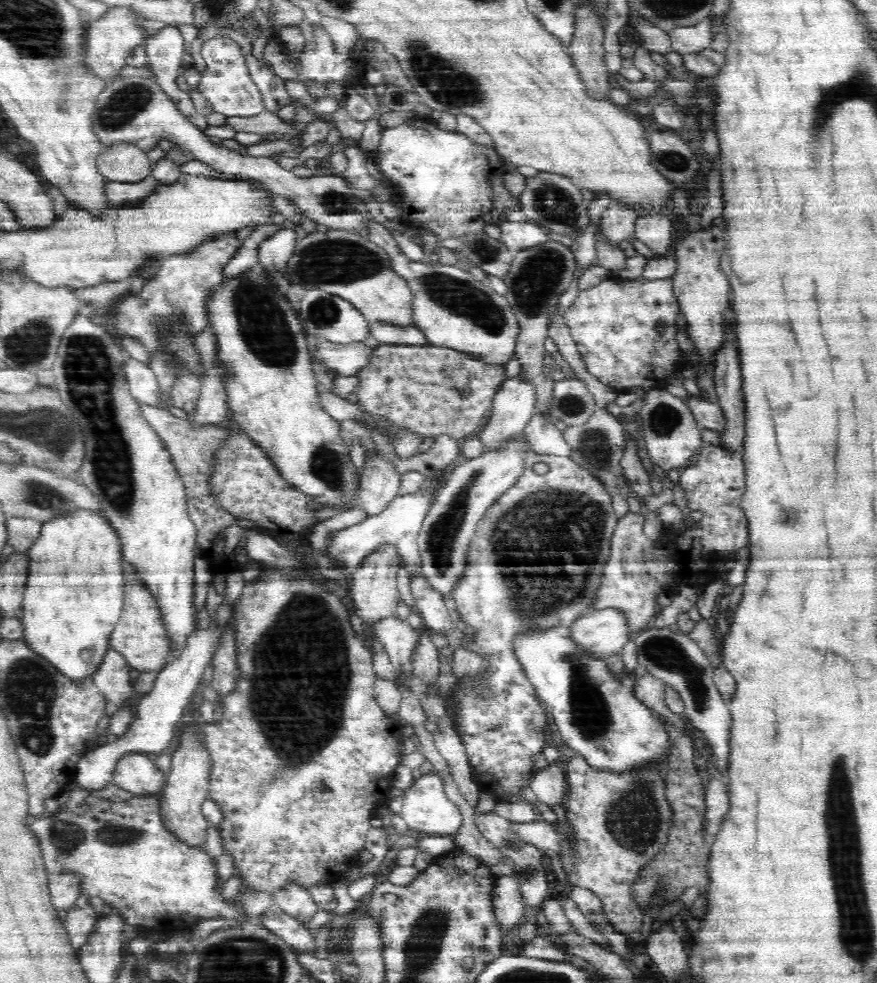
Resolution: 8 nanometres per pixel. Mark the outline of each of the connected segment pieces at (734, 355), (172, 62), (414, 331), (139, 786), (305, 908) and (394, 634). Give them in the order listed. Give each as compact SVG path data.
M728 304L722 311L722 336L721 343L716 347L713 356L713 364L715 365L714 382L717 395L719 397L718 405L724 409L727 419L726 432L722 433L722 447L728 450L739 450L745 438L745 398L742 391L742 371L740 366L740 350L736 342L736 315L734 307Z
M168 27L160 30L158 33L143 40L143 45L146 51L147 64L154 69L158 78L156 82L162 86L164 92L175 102L177 109L186 117L192 124L195 124L199 130L206 129L208 121L206 121L206 115L200 115L194 108L192 101L189 99L188 93L184 92L182 88L179 88L176 84L176 77L179 72L182 71L180 61L182 60L182 53L184 52L184 41L182 35L176 27Z
M372 323L371 342L386 345L428 346L426 333L420 327L394 326L388 323Z
M142 753L125 755L112 778L112 784L135 795L157 795L166 781L166 772L162 772L155 762Z
M289 886L284 891L278 892L273 898L277 907L284 910L300 926L306 926L318 912L319 906L307 890L297 886Z
M391 617L372 621L372 629L379 640L385 645L392 664L390 683L400 694L414 694L412 688L413 659L419 642L419 636L414 628L402 624Z

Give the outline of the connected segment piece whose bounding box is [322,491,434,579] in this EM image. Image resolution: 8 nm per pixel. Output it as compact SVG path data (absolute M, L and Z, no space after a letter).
M418 491L412 494L397 496L390 504L378 514L368 516L358 524L344 526L340 530L330 532L330 536L324 541L324 556L332 564L336 572L342 574L353 574L358 568L362 559L370 554L370 551L377 547L382 541L392 541L403 560L403 568L409 572L410 578L418 578L424 575L421 561L421 554L417 545L416 536L421 527L422 519L426 514L426 509L433 499L434 492Z

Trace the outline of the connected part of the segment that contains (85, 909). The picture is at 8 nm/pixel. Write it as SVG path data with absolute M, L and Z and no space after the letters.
M82 894L78 895L74 906L67 910L62 923L76 951L86 942L97 917L94 906L90 905L90 897Z

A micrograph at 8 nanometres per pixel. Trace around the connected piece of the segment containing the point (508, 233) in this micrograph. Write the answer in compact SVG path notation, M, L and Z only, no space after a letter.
M534 221L506 222L502 224L501 240L512 251L534 248L559 239Z

